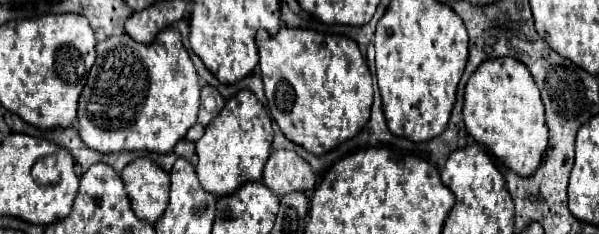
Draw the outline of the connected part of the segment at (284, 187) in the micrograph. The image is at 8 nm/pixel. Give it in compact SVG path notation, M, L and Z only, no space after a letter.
M274 149L264 165L262 181L278 197L292 191L310 191L316 185L316 175L312 167L294 151Z

